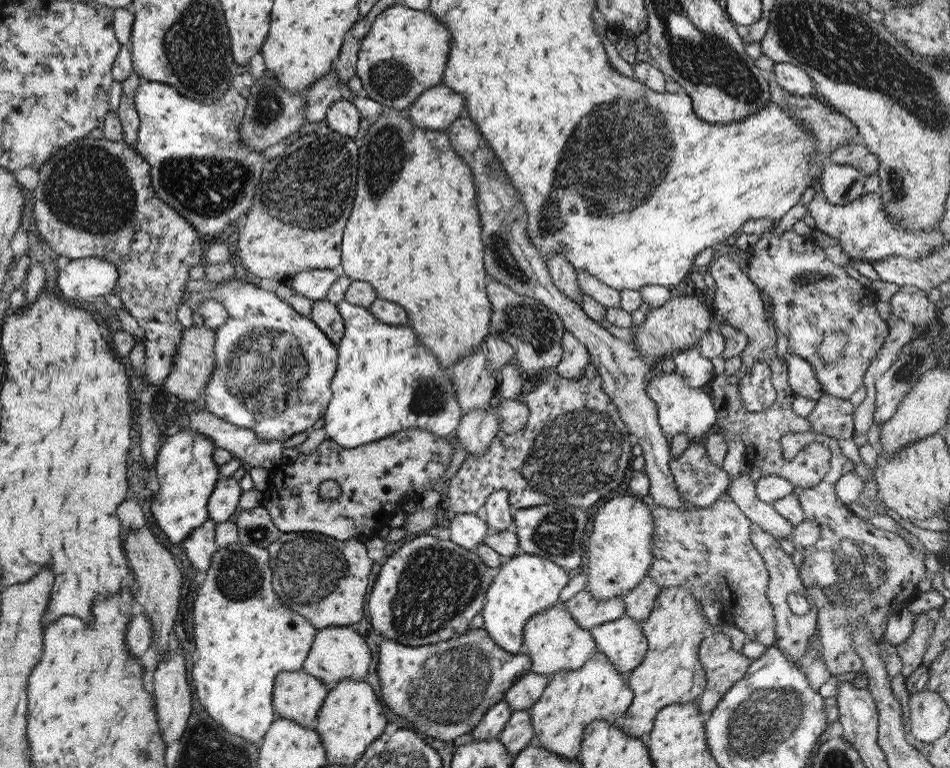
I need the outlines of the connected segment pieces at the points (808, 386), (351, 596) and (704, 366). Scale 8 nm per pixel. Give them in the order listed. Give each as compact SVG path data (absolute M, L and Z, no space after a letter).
M787 352L781 358L786 364L786 379L794 394L817 400L823 392L811 365L805 359Z
M288 532L280 533L277 540L267 545L266 549L267 564L272 575L271 586L283 606L303 616L316 630L331 625L347 627L361 620L363 596L369 586L369 576L365 574L369 574L373 566L363 542L351 537L347 540L337 540L318 532Z
M695 347L676 352L671 359L675 366L673 371L679 373L690 387L704 388L714 376L711 361L702 357Z

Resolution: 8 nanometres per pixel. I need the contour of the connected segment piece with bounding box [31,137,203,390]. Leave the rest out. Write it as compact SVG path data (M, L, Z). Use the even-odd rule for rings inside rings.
M88 137L79 138L58 148L38 169L38 183L36 187L33 188L33 198L31 199L32 203L32 212L31 215L35 222L36 234L39 234L43 242L47 242L52 254L57 254L57 256L66 256L69 259L79 259L85 257L99 257L107 262L113 263L118 274L114 289L111 293L115 296L119 296L121 302L123 303L123 309L125 309L136 321L137 324L144 330L144 336L141 341L144 343L144 352L145 352L145 380L150 384L151 390L155 390L157 387L160 387L165 377L169 374L172 360L178 347L178 344L181 342L181 335L184 326L179 322L177 316L177 309L183 299L186 296L186 292L183 290L185 288L185 282L187 282L187 272L191 266L195 266L202 262L203 252L202 252L202 241L201 235L187 223L182 216L179 216L170 206L167 206L162 200L159 200L155 196L155 191L150 183L150 172L148 162L134 149L129 145L126 145L122 140L121 141L110 141L105 138L101 139L90 139ZM135 232L145 232L150 238L150 245L148 249L141 253L134 252L131 250L131 240L135 236Z

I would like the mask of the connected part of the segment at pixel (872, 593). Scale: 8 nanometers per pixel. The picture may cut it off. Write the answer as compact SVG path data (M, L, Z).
M830 440L830 466L819 484L797 493L797 502L805 519L818 524L819 540L804 550L799 576L808 588L817 608L815 629L827 670L831 676L859 672L862 660L853 646L853 632L868 628L870 638L878 642L885 631L882 617L906 606L917 591L917 584L927 578L923 555L912 549L897 533L884 531L855 517L835 496L834 484L854 466Z

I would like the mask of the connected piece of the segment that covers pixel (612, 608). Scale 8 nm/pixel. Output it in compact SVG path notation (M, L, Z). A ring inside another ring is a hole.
M583 588L564 602L565 608L571 613L571 618L584 629L593 628L621 618L624 614L623 595L617 595L607 600L596 599Z

